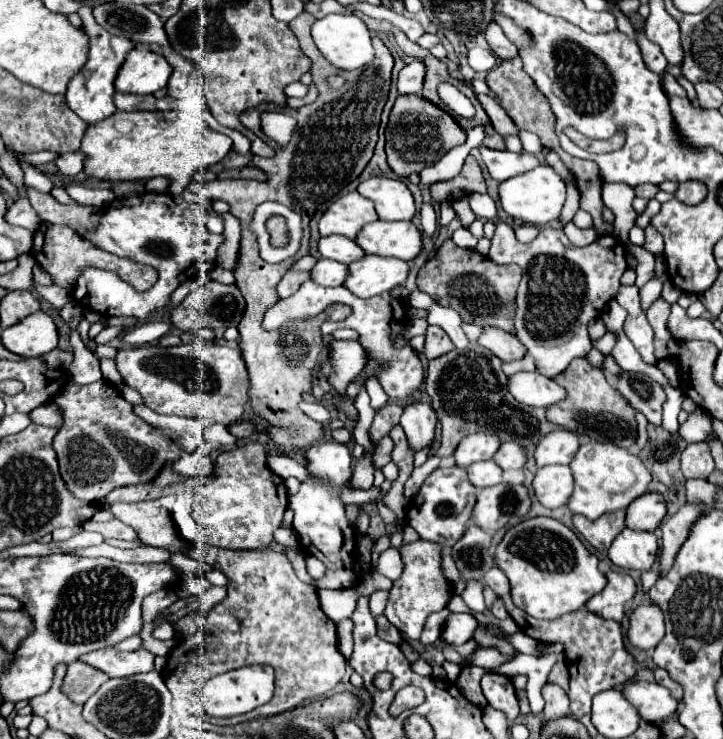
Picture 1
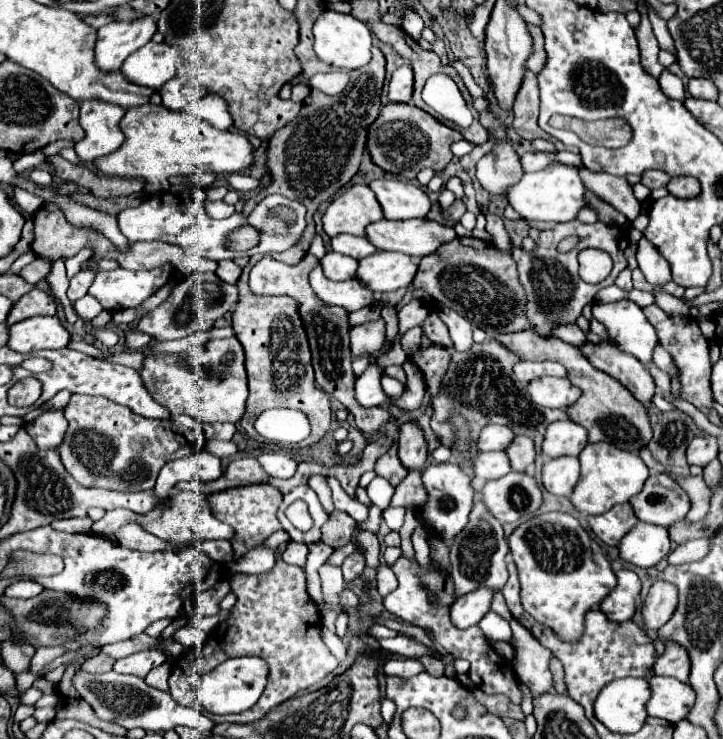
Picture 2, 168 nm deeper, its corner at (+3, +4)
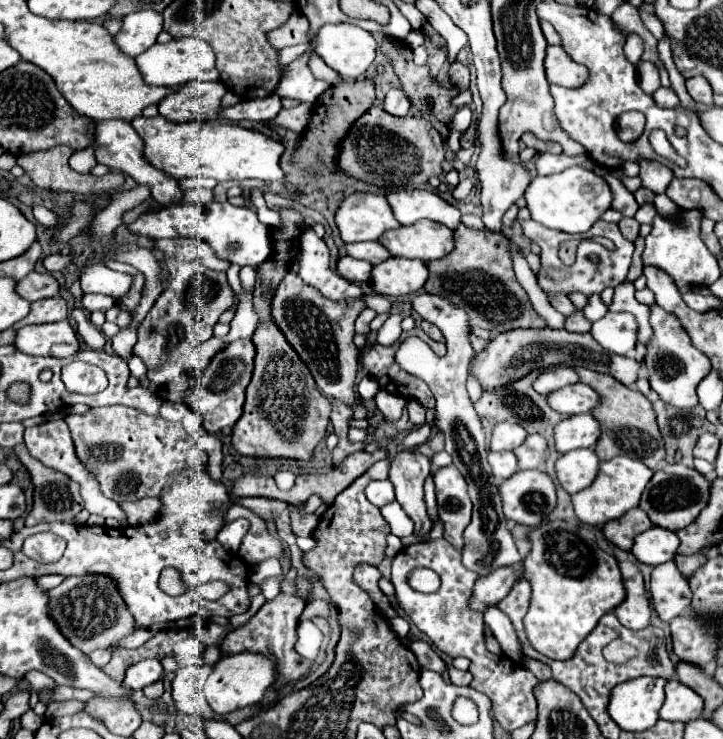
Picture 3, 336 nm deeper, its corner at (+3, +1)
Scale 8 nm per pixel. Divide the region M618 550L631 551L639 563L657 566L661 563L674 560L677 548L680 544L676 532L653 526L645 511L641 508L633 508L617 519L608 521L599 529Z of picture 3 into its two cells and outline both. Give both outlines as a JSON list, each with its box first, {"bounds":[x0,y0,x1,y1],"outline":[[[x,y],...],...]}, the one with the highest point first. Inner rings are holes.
[{"bounds":[599,508,653,551],"outline":[[[633,508],[617,519],[608,521],[599,530],[618,550],[630,551],[635,537],[653,526],[645,511]]]},{"bounds":[630,526,679,566],"outline":[[[652,526],[635,537],[630,551],[638,563],[657,566],[674,560],[679,544],[676,532]]]}]

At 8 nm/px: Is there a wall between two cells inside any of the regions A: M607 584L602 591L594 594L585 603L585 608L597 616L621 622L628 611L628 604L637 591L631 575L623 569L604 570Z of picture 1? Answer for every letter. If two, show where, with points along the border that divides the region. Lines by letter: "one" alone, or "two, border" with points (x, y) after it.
A: one

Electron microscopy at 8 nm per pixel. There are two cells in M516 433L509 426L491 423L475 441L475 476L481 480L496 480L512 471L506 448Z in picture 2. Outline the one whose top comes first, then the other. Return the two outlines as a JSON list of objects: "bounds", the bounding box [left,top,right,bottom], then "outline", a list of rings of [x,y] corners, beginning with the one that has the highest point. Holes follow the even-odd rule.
[{"bounds":[475,423,516,453],"outline":[[[491,423],[483,428],[483,431],[475,441],[475,450],[478,453],[489,451],[506,451],[506,448],[515,439],[516,433],[509,426]]]},{"bounds":[475,451,512,480],"outline":[[[506,451],[475,452],[475,476],[481,480],[496,480],[512,471]]]}]

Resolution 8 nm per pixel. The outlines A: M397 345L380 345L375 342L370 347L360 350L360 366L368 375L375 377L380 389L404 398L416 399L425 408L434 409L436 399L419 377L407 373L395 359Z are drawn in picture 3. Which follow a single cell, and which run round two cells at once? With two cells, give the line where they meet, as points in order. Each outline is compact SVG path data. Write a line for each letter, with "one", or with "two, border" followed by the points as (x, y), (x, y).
A: one

